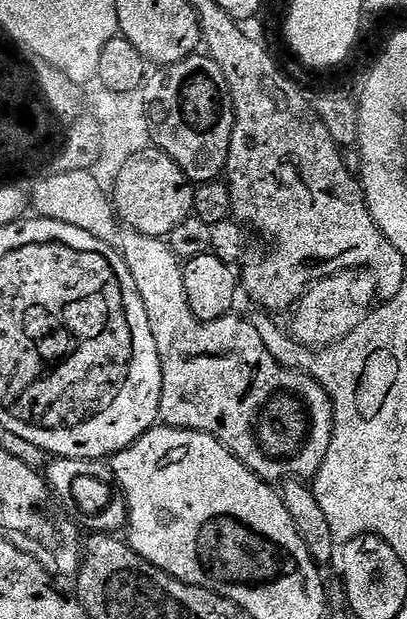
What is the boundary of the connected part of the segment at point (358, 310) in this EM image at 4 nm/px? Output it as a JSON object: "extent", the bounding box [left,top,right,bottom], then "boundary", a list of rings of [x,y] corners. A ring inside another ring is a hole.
{"extent":[288,270,378,348],"boundary":[[[344,270],[312,283],[301,295],[292,311],[293,323],[288,333],[300,344],[310,348],[324,348],[347,337],[361,323],[378,301],[375,276],[369,270]]]}

